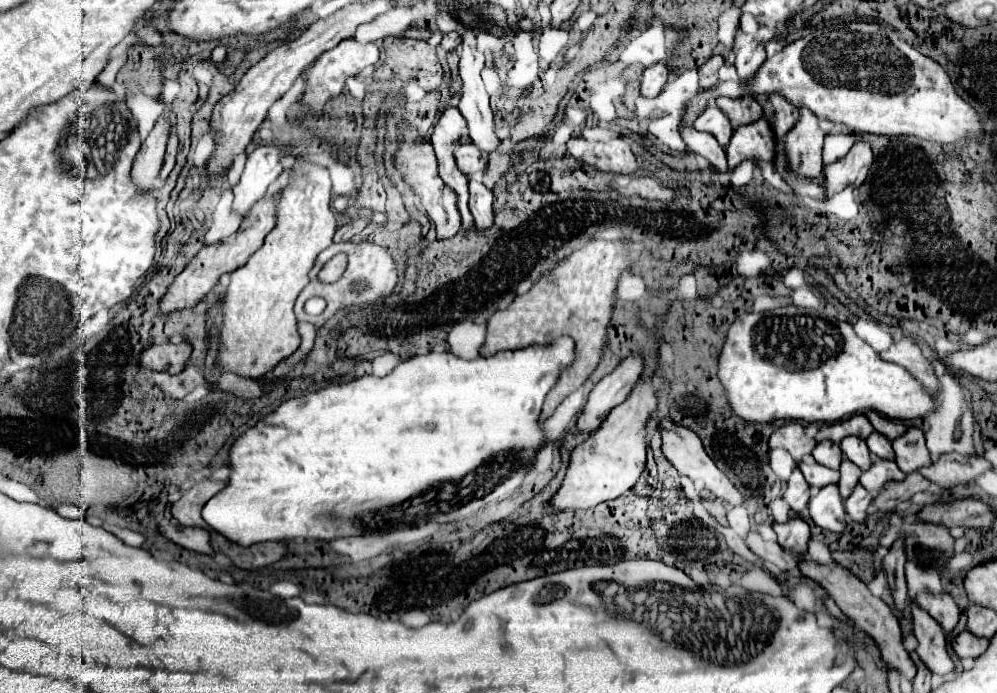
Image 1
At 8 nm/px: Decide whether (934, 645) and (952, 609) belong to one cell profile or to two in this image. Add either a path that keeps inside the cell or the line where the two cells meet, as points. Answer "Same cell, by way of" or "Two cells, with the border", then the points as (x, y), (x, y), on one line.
Two cells, with the border (913, 601), (918, 604), (920, 609), (927, 611), (928, 615), (940, 624), (940, 627), (942, 627), (946, 634)

